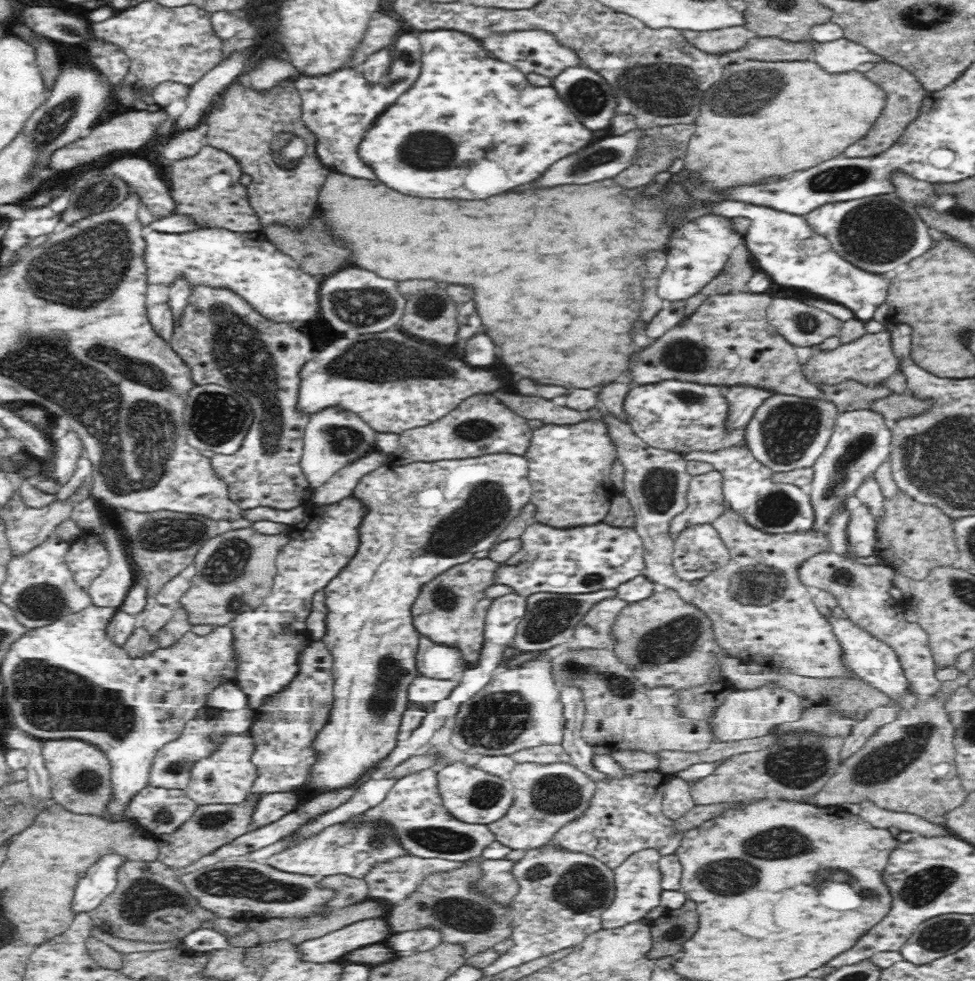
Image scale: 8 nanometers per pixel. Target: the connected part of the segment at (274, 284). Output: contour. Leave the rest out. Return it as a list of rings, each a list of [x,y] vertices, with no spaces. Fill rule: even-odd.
[[[149,226],[141,231],[145,242],[142,263],[146,267],[147,286],[169,287],[182,278],[190,290],[208,287],[234,293],[270,323],[286,324],[299,330],[309,322],[320,321],[319,290],[324,277],[304,272],[292,257],[278,251],[264,232],[198,228],[166,233],[156,232]]]

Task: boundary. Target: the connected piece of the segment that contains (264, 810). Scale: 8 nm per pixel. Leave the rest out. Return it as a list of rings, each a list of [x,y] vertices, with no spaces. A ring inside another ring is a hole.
[[[273,792],[262,795],[251,815],[251,828],[258,828],[280,820],[286,814],[293,812],[300,804],[300,798],[290,792]]]

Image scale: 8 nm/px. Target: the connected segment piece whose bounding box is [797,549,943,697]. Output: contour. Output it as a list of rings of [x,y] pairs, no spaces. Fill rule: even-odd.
[[[829,549],[804,559],[798,565],[797,573],[800,582],[807,587],[815,586],[821,591],[830,591],[836,597],[837,605],[845,610],[846,616],[852,622],[896,649],[906,679],[914,685],[914,692],[918,697],[933,697],[938,694],[943,683],[935,675],[929,634],[917,622],[906,621],[903,617],[905,608],[903,603],[890,596],[894,572],[889,566],[884,563],[860,563],[856,559]]]

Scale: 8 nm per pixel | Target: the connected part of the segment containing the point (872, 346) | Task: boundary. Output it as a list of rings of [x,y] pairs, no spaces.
[[[886,328],[876,334],[866,333],[854,342],[841,344],[840,348],[836,348],[832,352],[812,349],[806,363],[802,364],[806,377],[814,384],[818,384],[820,381],[839,383],[848,377],[852,377],[866,387],[878,387],[880,382],[887,380],[899,367],[900,357],[894,353],[892,332],[886,330]]]

